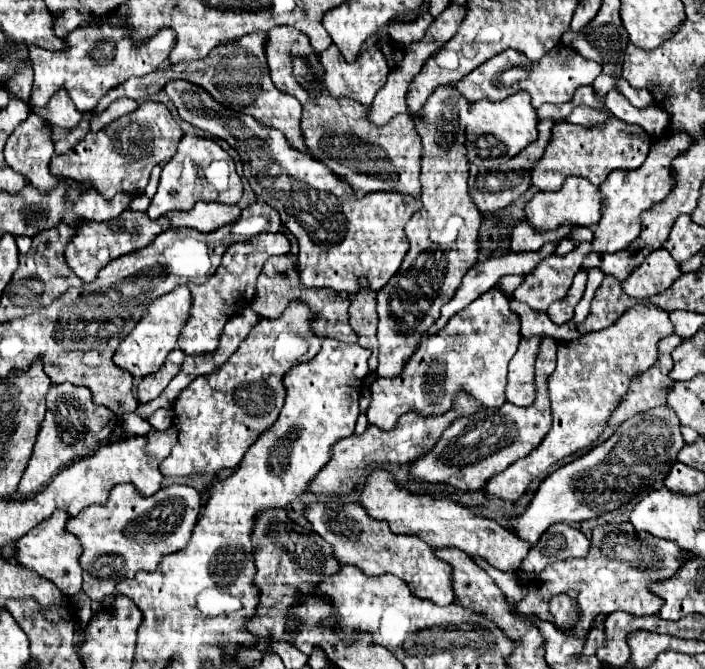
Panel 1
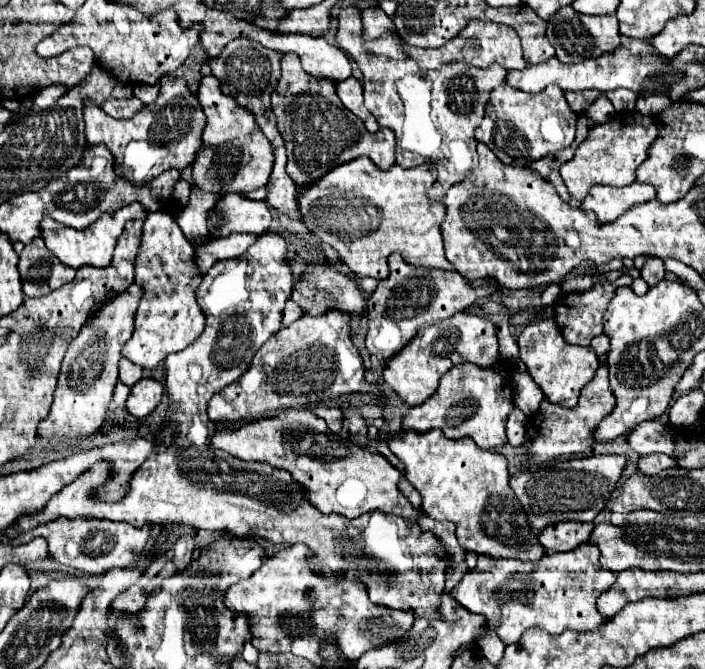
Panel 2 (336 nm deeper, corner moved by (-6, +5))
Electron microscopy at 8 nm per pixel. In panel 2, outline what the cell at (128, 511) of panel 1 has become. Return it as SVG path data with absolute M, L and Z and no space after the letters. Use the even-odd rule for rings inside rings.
M57 517L55 521L49 521L47 525L39 525L19 537L15 537L13 541L9 541L11 545L19 545L19 543L27 543L33 537L45 537L49 543L49 553L55 561L81 569L85 573L105 573L111 567L133 567L137 565L137 561L141 559L141 555L145 553L149 535L151 535L151 527L143 525L141 529L127 525L123 521L109 521L109 519L67 519L67 517Z

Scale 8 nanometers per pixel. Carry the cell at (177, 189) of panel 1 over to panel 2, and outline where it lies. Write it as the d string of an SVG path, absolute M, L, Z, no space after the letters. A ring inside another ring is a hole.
M213 75L201 77L199 103L207 117L207 125L203 129L203 145L197 151L197 157L191 165L193 181L201 191L207 193L251 193L263 185L267 185L271 175L271 143L263 137L251 113L235 103L231 97L223 95L219 89L219 81Z

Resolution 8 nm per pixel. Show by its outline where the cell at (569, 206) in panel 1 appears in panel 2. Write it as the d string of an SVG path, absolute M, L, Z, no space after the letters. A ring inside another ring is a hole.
M631 183L627 187L609 187L595 185L591 193L583 199L581 211L593 211L599 221L609 223L621 217L627 209L637 203L645 203L655 199L655 189L647 183Z

